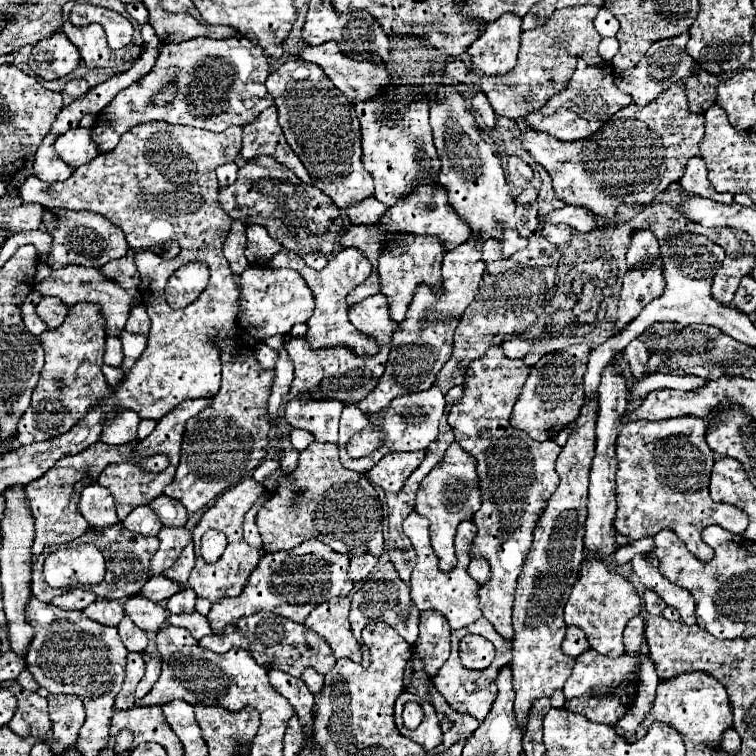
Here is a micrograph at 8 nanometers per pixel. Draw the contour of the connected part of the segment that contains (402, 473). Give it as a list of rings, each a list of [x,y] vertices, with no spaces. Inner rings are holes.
[[[391,452],[375,464],[367,476],[387,492],[397,492],[409,474],[423,462],[423,452]]]

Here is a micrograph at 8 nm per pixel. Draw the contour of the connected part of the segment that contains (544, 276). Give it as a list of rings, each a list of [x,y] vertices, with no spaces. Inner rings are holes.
[[[523,192],[517,198],[517,212],[515,218],[519,218],[519,234],[527,236],[529,246],[509,258],[501,256],[501,242],[499,240],[485,240],[483,242],[483,260],[487,262],[483,280],[479,284],[475,300],[467,306],[465,314],[459,320],[459,326],[455,330],[455,344],[453,354],[449,362],[441,368],[437,374],[437,384],[443,392],[463,382],[463,372],[467,370],[467,364],[481,358],[485,350],[491,346],[501,346],[507,336],[523,334],[533,324],[539,322],[539,318],[549,308],[549,298],[555,294],[555,270],[559,262],[559,250],[547,242],[543,236],[537,236],[541,232],[541,226],[537,222],[537,200],[535,194],[525,196]]]

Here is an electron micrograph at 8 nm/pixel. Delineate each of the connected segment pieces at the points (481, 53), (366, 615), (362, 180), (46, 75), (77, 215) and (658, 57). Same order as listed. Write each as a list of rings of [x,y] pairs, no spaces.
[[[501,14],[487,24],[485,34],[467,50],[473,60],[473,70],[481,74],[505,74],[515,66],[519,52],[521,18],[517,14]]]
[[[385,562],[381,564],[373,576],[363,582],[363,586],[359,590],[355,590],[353,594],[349,594],[351,598],[351,612],[349,612],[349,622],[351,622],[351,630],[353,630],[353,636],[357,640],[361,640],[361,630],[363,626],[367,626],[369,622],[377,622],[377,620],[383,620],[387,622],[389,626],[393,626],[397,630],[397,634],[401,634],[409,644],[413,644],[417,640],[417,624],[419,624],[419,610],[413,606],[411,598],[409,598],[409,586],[405,586],[393,564],[391,562]]]
[[[295,58],[269,74],[267,90],[275,98],[279,126],[283,128],[287,144],[309,170],[313,184],[329,194],[339,210],[347,210],[369,198],[373,194],[373,178],[361,164],[359,120],[353,102],[333,86],[329,76],[317,64]]]
[[[55,32],[51,38],[43,38],[33,46],[29,66],[43,80],[55,80],[73,72],[81,62],[77,48],[65,38],[65,34]]]
[[[53,208],[53,210],[45,212],[45,226],[53,234],[53,246],[51,246],[51,252],[47,258],[51,268],[61,268],[65,264],[83,264],[83,266],[101,268],[111,258],[121,258],[129,250],[121,228],[111,224],[101,214]]]
[[[679,34],[679,36],[673,36],[673,38],[665,38],[665,40],[659,40],[659,42],[653,42],[649,46],[649,50],[645,52],[645,56],[639,60],[637,66],[617,74],[615,82],[617,82],[617,88],[631,94],[633,96],[633,102],[639,104],[639,106],[647,106],[649,102],[653,102],[653,98],[657,98],[657,94],[661,94],[661,90],[665,90],[667,84],[671,82],[677,82],[677,80],[683,80],[687,90],[689,90],[689,108],[693,112],[705,112],[709,106],[715,104],[715,98],[717,98],[717,86],[719,86],[719,80],[717,76],[711,76],[709,72],[705,72],[687,52],[685,52],[685,44],[689,40],[689,34]]]

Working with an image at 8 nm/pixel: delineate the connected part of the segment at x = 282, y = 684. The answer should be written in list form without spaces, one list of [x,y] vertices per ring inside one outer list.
[[[269,670],[269,680],[271,680],[271,686],[289,700],[289,704],[293,706],[303,728],[305,728],[305,734],[311,736],[313,733],[313,716],[314,712],[314,696],[305,682],[301,678],[293,678],[293,676],[287,676],[285,672],[279,672],[279,670]]]

